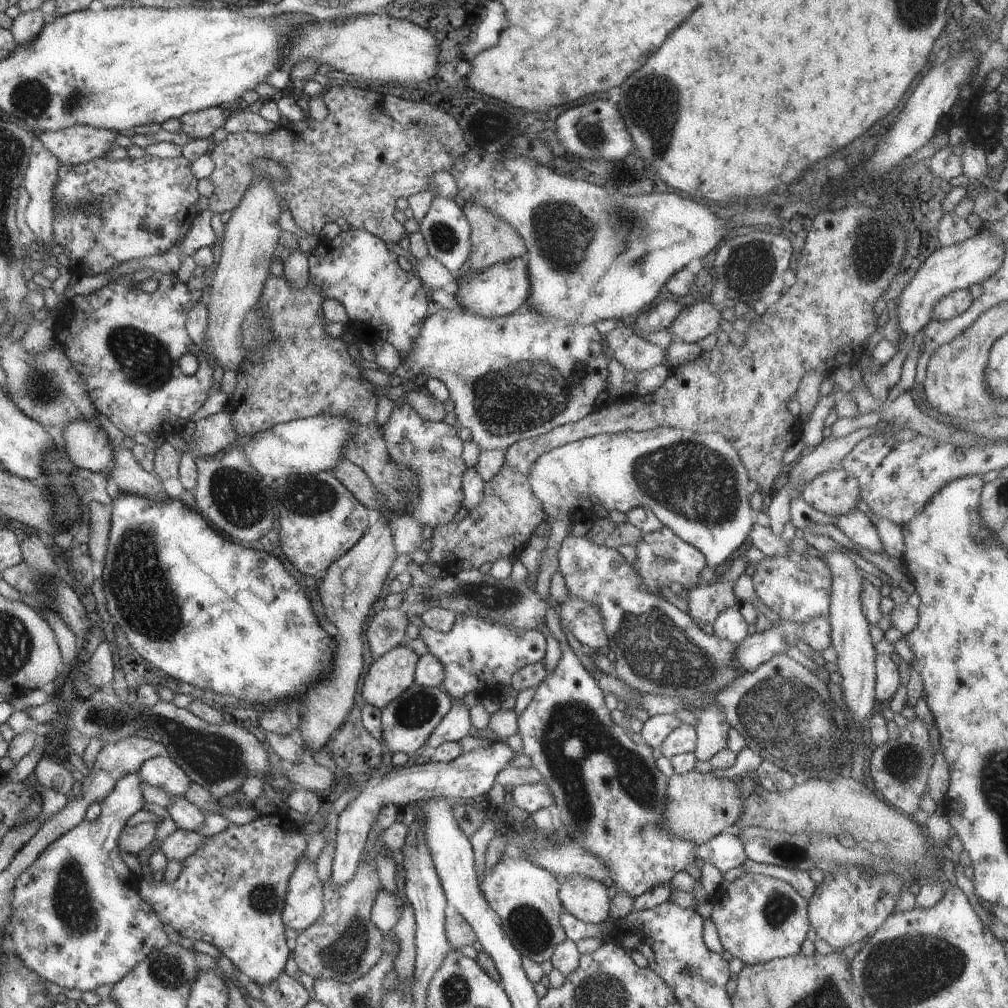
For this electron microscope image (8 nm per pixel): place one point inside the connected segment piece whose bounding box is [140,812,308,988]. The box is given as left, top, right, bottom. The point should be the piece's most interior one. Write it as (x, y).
(230, 894)

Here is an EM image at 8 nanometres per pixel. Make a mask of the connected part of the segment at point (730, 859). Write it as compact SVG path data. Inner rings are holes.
M734 830L722 832L704 845L696 845L694 856L714 864L723 874L740 867L747 860L744 842Z

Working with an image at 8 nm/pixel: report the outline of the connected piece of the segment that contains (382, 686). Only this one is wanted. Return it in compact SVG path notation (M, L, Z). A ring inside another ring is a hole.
M399 645L378 656L364 679L364 704L384 709L414 682L414 674L421 657L408 646Z

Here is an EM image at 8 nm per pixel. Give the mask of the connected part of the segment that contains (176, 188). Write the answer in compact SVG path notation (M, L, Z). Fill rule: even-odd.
M147 153L138 159L130 157L124 160L109 162L106 160L106 155L101 158L94 159L91 162L78 164L77 166L60 166L57 173L57 182L54 186L53 204L58 204L55 209L54 219L52 222L52 240L54 245L58 244L64 249L64 254L68 256L71 263L72 274L77 276L96 276L102 272L108 272L112 266L128 262L128 260L138 260L138 258L146 258L150 256L158 256L175 249L176 242L183 240L190 231L191 226L196 217L202 212L198 210L198 204L202 204L202 180L194 171L194 164L190 160L186 160L184 156L176 158L159 158L150 156Z

